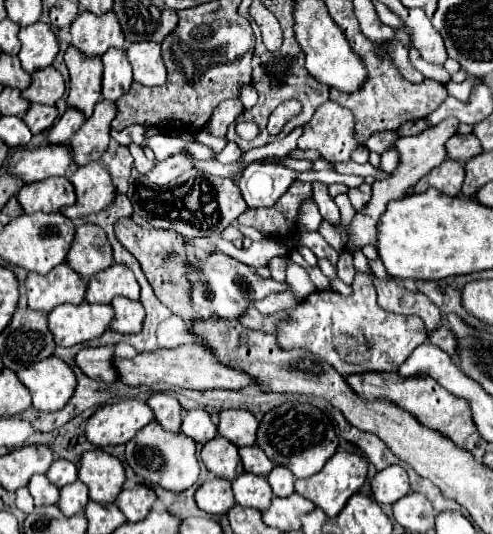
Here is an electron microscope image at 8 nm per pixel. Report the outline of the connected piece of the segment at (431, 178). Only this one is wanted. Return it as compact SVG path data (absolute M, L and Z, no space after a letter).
M446 159L442 165L434 167L428 175L424 175L416 185L414 185L414 193L422 193L430 187L446 193L446 195L460 195L462 189L462 181L464 181L464 167L458 161Z

